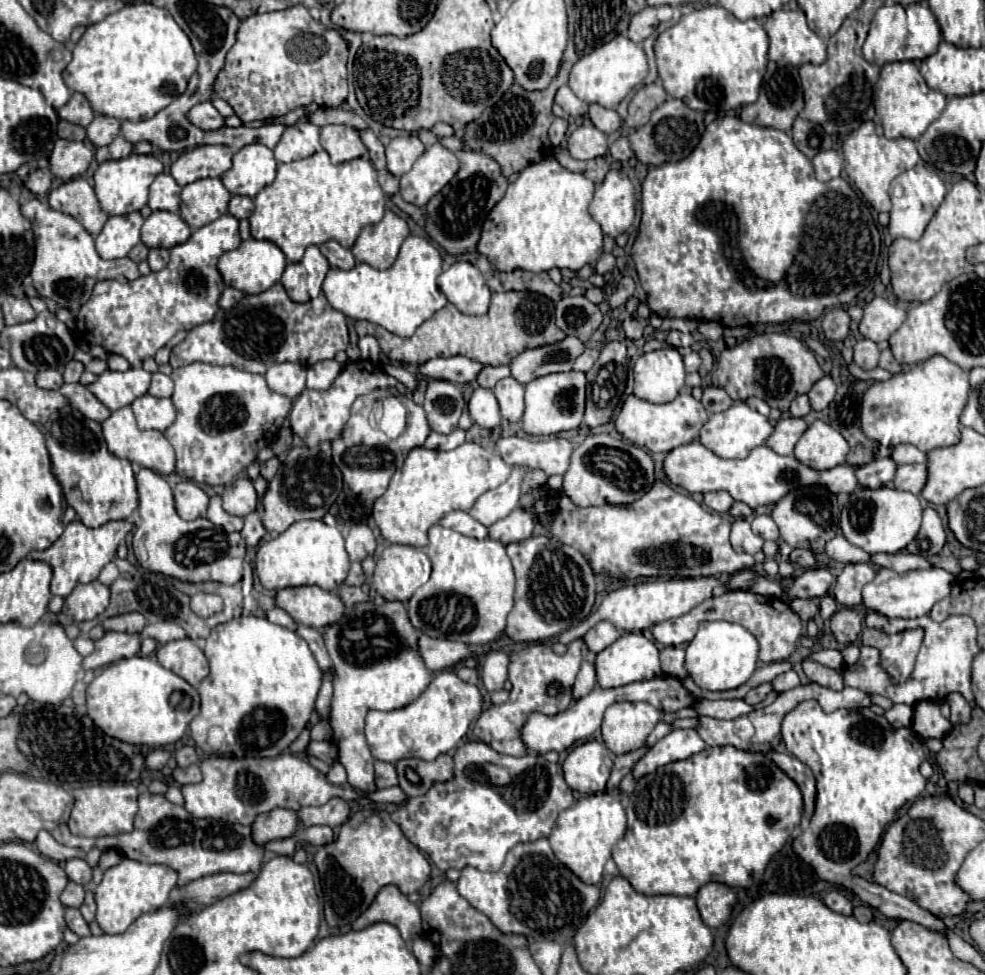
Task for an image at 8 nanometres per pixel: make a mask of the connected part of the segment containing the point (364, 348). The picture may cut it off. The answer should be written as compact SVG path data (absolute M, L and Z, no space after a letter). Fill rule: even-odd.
M370 335L362 337L358 341L358 347L360 347L360 353L362 353L362 359L370 359L370 361L378 361L380 359L380 347L378 347L378 341Z

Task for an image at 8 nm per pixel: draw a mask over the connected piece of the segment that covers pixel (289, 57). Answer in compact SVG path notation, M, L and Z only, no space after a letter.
M294 5L284 11L262 13L262 15L256 13L240 23L236 43L228 51L228 59L218 75L214 93L220 99L228 101L244 123L256 119L282 117L294 107L308 103L318 103L320 107L338 107L340 103L346 101L348 95L346 59L348 59L348 47L344 39L338 35L338 31L328 29L320 21L312 19L306 7Z

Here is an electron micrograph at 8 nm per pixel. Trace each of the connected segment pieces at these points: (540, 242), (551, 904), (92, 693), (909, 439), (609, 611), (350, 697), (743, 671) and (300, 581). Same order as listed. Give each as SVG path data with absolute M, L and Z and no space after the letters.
M554 157L528 165L518 175L518 179L508 185L508 191L502 197L502 201L496 203L496 207L490 211L488 219L484 221L478 253L488 257L488 261L498 271L508 271L508 273L516 269L538 273L538 271L548 271L552 267L578 271L584 265L594 266L603 252L603 232L600 225L588 213L592 195L594 195L594 183L580 173L572 173L560 167L560 163L556 163Z
M548 839L514 845L498 873L464 867L458 879L458 891L502 933L518 933L528 939L548 939L560 945L566 945L572 939L576 927L584 923L588 911L600 901L600 889L582 883L566 865L562 865L554 857Z
M142 655L120 659L102 669L102 673L88 685L86 705L88 717L106 735L148 747L176 743L200 711L198 691L190 683L164 669L156 659Z
M934 355L906 373L868 387L862 397L862 431L882 447L910 443L928 453L936 447L956 445L960 441L960 413L968 401L968 391L968 373L942 355Z
M698 577L698 579L668 579L668 581L646 581L638 585L620 587L616 591L610 591L600 607L582 623L584 631L594 627L598 621L610 621L620 633L630 631L642 631L648 627L654 627L656 623L676 619L680 615L686 615L692 607L712 597L712 589L718 585L716 577Z
M374 601L356 603L350 609L344 611L344 615L324 627L322 637L328 647L328 655L334 663L334 697L332 697L332 709L330 709L330 725L334 731L334 743L338 747L338 761L346 767L348 783L354 789L360 791L376 791L374 785L374 757L366 745L364 739L364 719L366 713L372 709L380 711L392 711L400 709L408 703L412 703L432 681L432 673L424 665L420 653L418 653L418 637L420 633L412 627L408 619L408 611L404 603L400 601L386 601L382 605L376 605Z
M710 621L702 623L696 637L686 647L686 671L700 689L728 691L750 679L758 661L758 643L754 635L738 623Z
M296 521L278 537L262 543L256 553L256 575L266 589L284 589L284 587L298 587L298 585L316 585L324 591L336 591L350 571L350 559L344 549L344 537L336 527L328 527L324 521Z

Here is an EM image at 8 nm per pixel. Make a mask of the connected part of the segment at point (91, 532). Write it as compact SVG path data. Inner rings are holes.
M76 519L66 525L64 533L60 535L60 539L56 543L52 543L46 551L32 551L30 557L36 561L44 561L52 567L54 575L52 575L50 591L52 591L52 595L66 597L72 593L72 589L78 583L90 583L90 581L98 579L98 573L102 571L102 567L106 563L110 563L114 559L120 541L124 541L124 537L128 535L130 529L132 529L132 525L128 521L108 521L108 523L92 529L92 527L86 527L80 519Z

